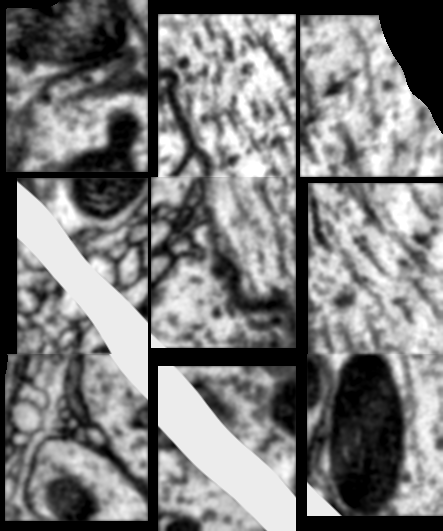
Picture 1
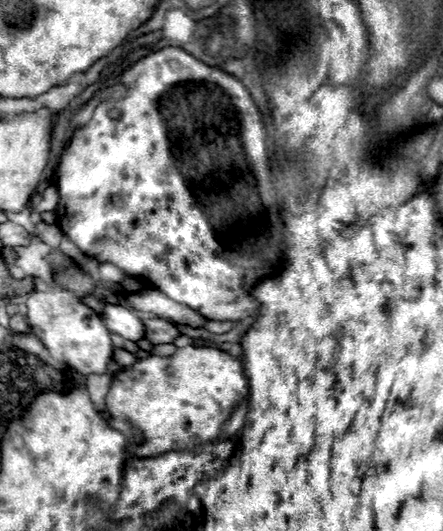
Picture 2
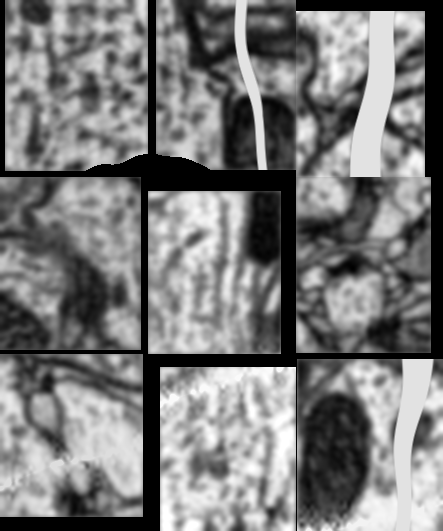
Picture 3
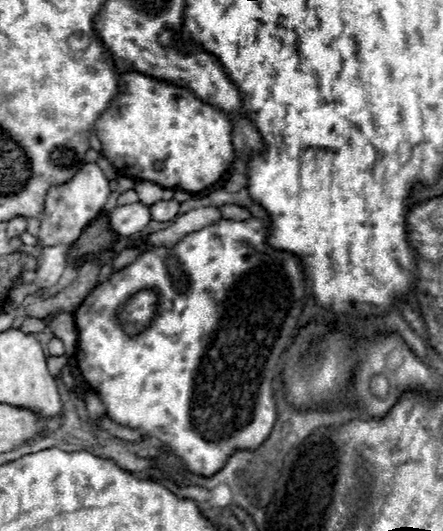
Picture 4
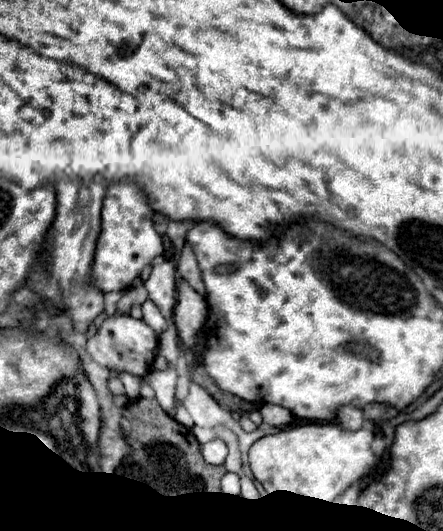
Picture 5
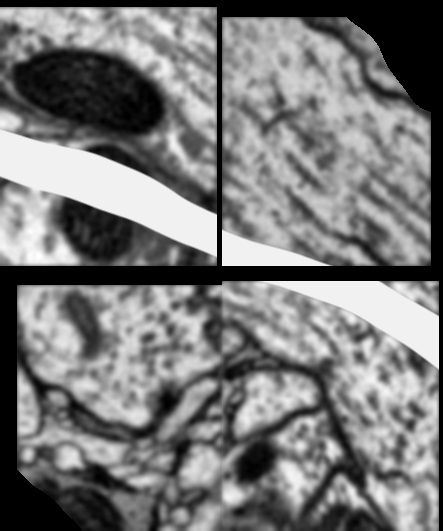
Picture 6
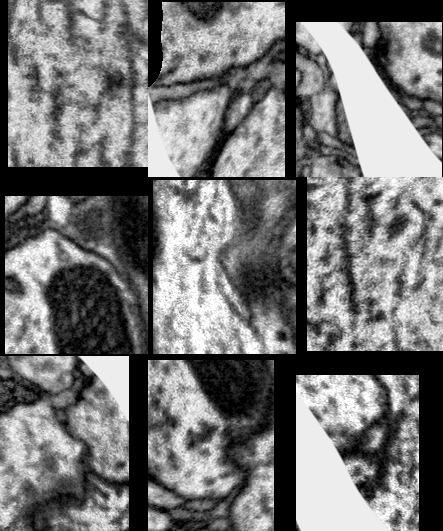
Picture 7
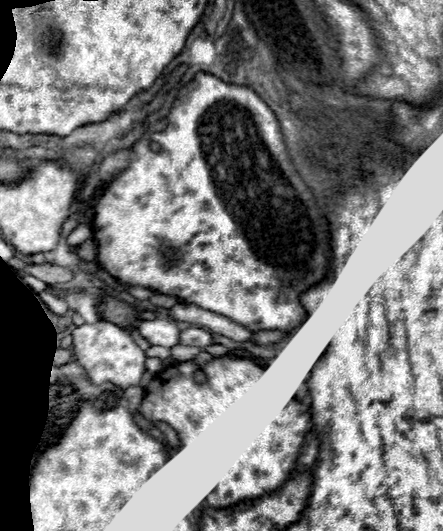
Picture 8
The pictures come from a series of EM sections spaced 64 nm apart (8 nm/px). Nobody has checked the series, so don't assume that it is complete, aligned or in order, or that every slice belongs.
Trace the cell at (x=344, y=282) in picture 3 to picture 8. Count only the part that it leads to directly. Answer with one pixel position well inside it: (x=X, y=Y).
(x=109, y=355)

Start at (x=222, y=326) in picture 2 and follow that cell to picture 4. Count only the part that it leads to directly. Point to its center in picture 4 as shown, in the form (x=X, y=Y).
(x=238, y=212)

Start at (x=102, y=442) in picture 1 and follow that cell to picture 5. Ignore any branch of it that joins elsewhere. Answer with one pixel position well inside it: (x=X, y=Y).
(x=277, y=416)

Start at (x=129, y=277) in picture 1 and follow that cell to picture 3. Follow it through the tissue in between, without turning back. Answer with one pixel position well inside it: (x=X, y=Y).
(x=312, y=278)

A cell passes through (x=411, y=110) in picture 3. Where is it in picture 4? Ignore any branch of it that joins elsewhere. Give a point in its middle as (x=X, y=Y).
(x=163, y=210)

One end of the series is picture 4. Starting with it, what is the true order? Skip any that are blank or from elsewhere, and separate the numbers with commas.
4, 8, 2, 7, 3, 5, 6, 1

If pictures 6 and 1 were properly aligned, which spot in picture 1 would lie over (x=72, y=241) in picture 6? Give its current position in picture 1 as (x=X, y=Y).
(x=275, y=421)

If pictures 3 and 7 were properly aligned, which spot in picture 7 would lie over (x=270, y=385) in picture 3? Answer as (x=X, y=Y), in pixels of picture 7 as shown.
(x=19, y=43)

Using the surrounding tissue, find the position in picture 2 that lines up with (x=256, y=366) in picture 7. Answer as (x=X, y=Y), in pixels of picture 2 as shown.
(x=257, y=201)

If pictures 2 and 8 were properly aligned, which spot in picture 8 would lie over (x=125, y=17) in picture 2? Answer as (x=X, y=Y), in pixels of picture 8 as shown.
(x=157, y=48)

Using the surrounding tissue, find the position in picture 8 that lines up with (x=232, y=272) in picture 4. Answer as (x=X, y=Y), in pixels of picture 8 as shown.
(x=267, y=273)

